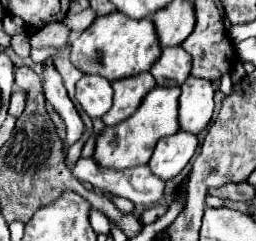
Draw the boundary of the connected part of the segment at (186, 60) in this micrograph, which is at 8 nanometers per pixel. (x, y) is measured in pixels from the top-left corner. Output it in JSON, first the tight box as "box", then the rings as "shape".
{"box":[150,47,192,87],"shape":[[[166,47],[162,57],[152,65],[150,73],[154,75],[160,87],[178,87],[182,85],[192,69],[192,57],[182,47]]]}

